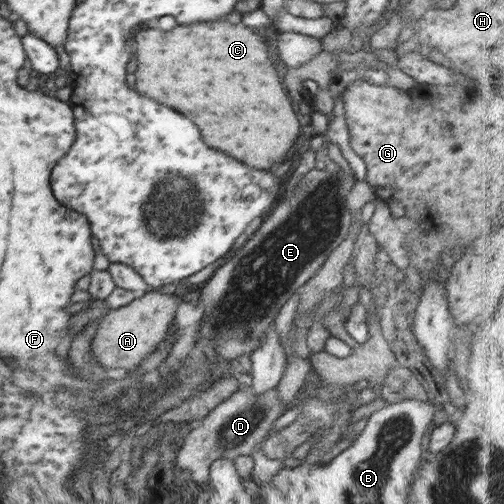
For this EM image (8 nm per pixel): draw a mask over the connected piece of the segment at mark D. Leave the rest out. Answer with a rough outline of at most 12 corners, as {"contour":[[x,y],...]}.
{"contour":[[276,387],[234,391],[177,454],[204,487],[215,460],[251,455],[286,410]]}

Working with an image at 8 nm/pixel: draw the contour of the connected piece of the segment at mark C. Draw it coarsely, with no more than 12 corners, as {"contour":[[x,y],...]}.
{"contour":[[142,30],[136,92],[270,169],[300,123],[260,34]]}

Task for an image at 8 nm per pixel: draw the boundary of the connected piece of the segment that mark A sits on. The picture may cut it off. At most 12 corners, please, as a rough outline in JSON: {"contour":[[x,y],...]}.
{"contour":[[158,289],[108,310],[93,357],[137,370],[166,339],[181,302]]}

